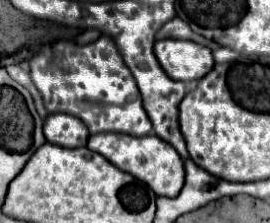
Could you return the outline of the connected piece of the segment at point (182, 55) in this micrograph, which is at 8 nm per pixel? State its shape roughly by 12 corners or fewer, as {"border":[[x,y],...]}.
{"border":[[161,39],[153,53],[175,81],[201,79],[215,65],[211,49]]}

